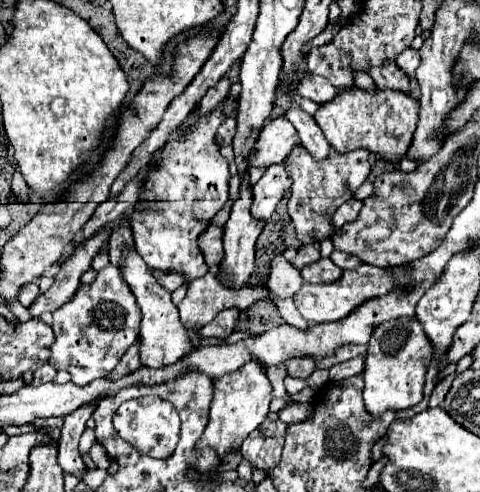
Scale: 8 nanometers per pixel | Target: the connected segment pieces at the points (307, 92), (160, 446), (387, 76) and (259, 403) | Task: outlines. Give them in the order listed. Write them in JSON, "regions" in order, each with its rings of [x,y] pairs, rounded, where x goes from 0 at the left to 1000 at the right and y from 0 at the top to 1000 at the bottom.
{"regions":[[[[629,154],[625,167],[621,167],[621,195],[629,199],[642,199],[658,211],[675,211],[675,207],[688,207],[688,199],[700,199],[700,179],[688,175],[688,167],[679,167],[679,159],[638,159]]],[[[300,805],[288,813],[258,817],[242,833],[233,858],[238,858],[246,886],[298,925],[325,933],[350,931],[371,902],[371,882],[375,882],[371,833],[363,833],[363,825],[354,817],[346,817],[329,805]]],[[[804,126],[792,138],[771,138],[771,154],[792,179],[821,179],[833,187],[854,187],[850,154],[825,134],[825,126]]],[[[533,732],[517,736],[488,760],[471,760],[467,768],[446,772],[446,813],[438,825],[438,854],[421,890],[413,894],[413,915],[438,911],[454,923],[458,935],[467,935],[467,927],[475,927],[479,919],[500,915],[517,882],[529,878],[558,850],[563,813],[567,813],[567,780]]]]}

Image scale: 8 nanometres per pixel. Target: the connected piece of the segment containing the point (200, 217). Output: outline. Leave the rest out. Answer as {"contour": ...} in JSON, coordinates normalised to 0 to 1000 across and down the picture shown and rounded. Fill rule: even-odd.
{"contour":[[[454,215],[454,224],[421,240],[408,260],[392,264],[383,280],[371,280],[379,260],[371,256],[346,297],[321,313],[329,341],[313,354],[271,451],[283,512],[296,528],[313,545],[329,545],[346,557],[383,557],[383,577],[400,577],[400,569],[433,553],[408,488],[475,407],[475,329],[458,313],[458,301],[446,297],[446,276],[463,248],[467,232],[463,215]]]}

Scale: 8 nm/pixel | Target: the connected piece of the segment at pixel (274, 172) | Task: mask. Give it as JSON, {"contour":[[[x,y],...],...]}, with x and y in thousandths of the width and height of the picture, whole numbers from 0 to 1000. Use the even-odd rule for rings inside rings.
{"contour":[[[592,333],[563,337],[525,382],[525,394],[529,394],[525,435],[529,435],[529,443],[558,447],[563,435],[571,431],[575,415],[596,394],[596,386],[604,386],[604,378],[608,378],[608,370],[592,346]]]}

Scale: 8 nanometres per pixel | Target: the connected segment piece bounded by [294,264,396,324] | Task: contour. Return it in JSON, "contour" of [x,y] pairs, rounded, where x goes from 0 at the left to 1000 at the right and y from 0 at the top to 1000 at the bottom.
{"contour":[[[754,537],[738,549],[721,549],[708,569],[688,573],[688,577],[642,577],[642,573],[633,573],[629,585],[621,589],[621,598],[613,602],[613,618],[625,634],[625,642],[633,650],[642,650],[646,659],[700,654],[704,646],[721,646],[729,638],[729,630],[750,622],[758,610],[779,606],[779,602],[796,602],[796,598],[813,593],[821,581],[825,581],[825,565],[817,565],[804,549],[771,541],[771,537]]]}

